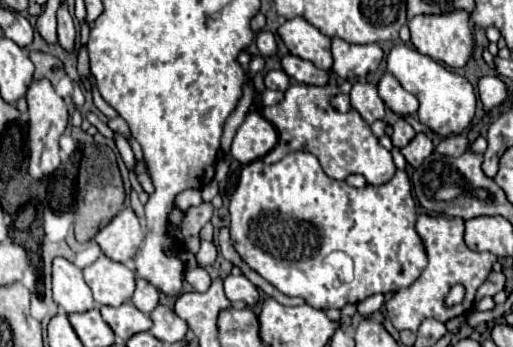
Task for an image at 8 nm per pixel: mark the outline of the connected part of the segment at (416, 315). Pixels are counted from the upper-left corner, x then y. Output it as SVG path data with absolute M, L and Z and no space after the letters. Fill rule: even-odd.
M419 215L417 219L417 233L425 245L425 251L429 255L429 263L425 267L425 271L421 273L421 277L397 291L387 303L387 317L391 319L393 327L397 331L403 331L403 329L409 329L409 331L417 331L419 325L433 317L437 321L449 321L453 317L459 317L463 313L467 313L471 307L473 307L473 301L475 301L475 293L477 289L481 287L481 283L487 279L489 271L491 271L491 265L497 261L497 257L489 251L483 251L483 253L477 253L477 251L471 251L465 241L463 241L463 219L457 219L457 217L445 217L445 215ZM453 285L463 285L465 287L465 299L459 303L459 305L453 305L453 307L445 307L443 305L443 299L447 297L447 293L451 291Z

